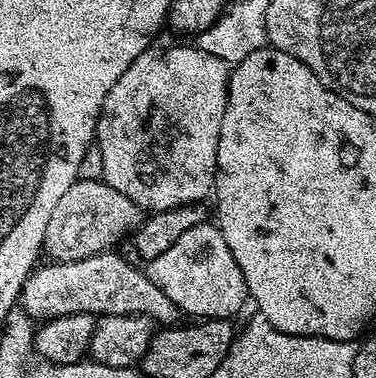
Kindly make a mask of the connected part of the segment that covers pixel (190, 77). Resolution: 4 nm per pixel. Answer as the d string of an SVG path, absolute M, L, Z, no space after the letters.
M196 45L190 47L158 47L140 53L124 73L120 73L120 81L108 89L108 97L104 97L102 112L98 114L98 130L96 132L96 154L104 157L104 173L102 179L125 197L139 204L147 212L172 210L173 207L201 204L211 194L214 185L214 176L218 173L218 138L220 137L220 125L224 121L226 112L226 97L230 90L231 68L220 57L214 57L212 53L204 53Z

